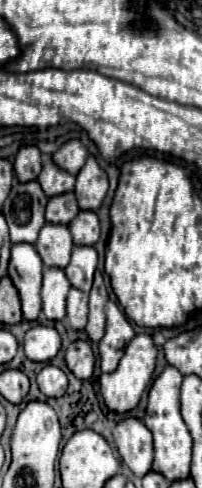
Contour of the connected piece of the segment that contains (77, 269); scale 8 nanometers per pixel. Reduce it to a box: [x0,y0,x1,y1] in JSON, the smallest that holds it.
[65,245,97,293]

